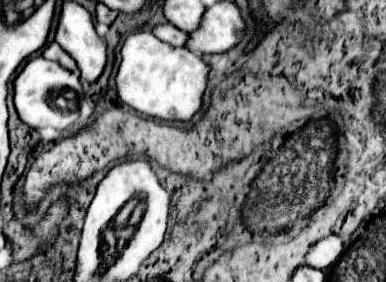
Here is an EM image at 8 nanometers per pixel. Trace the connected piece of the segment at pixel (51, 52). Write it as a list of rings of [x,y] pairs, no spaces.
[[[51,42],[49,46],[45,46],[45,48],[41,50],[41,56],[47,58],[47,60],[53,60],[53,62],[59,62],[59,64],[61,64],[63,68],[67,68],[67,70],[75,70],[75,68],[77,68],[75,60],[73,60],[57,42]]]

